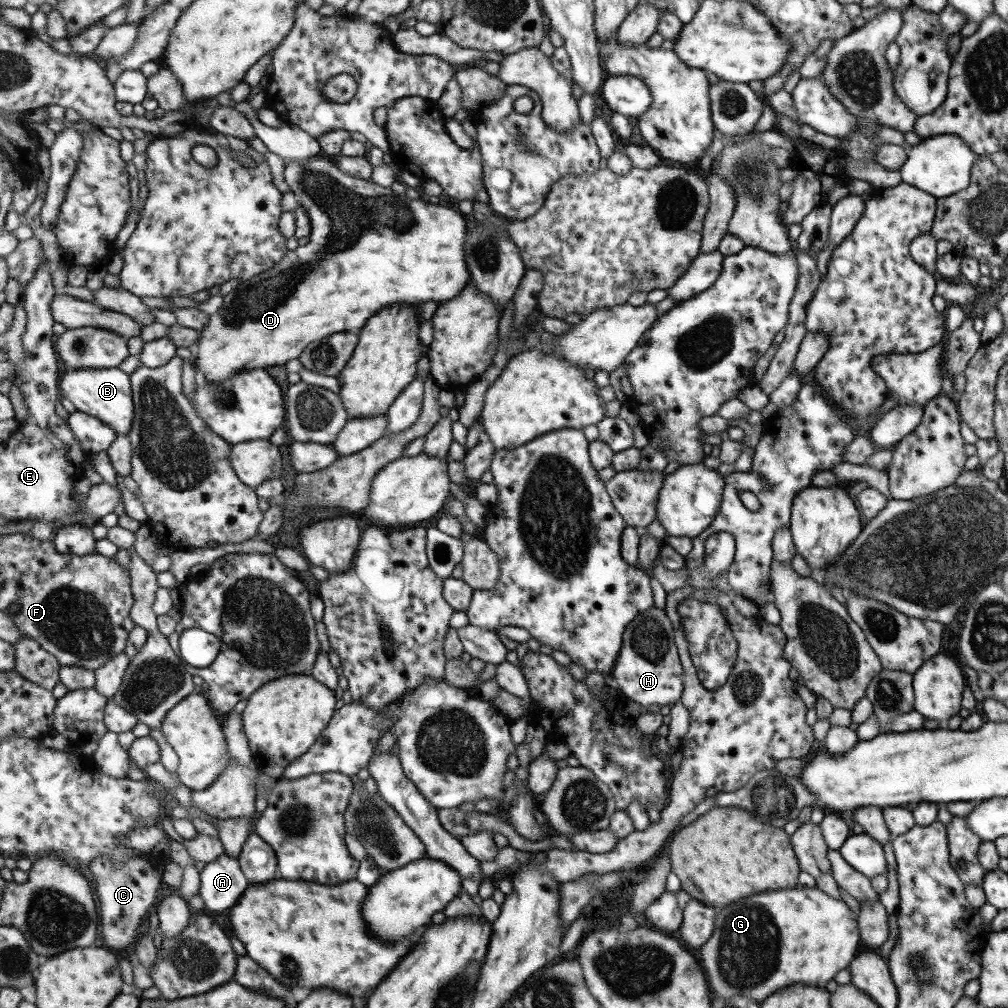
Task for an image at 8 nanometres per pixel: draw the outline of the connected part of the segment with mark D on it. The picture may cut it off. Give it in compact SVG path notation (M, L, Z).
M324 153L312 156L305 162L291 161L285 164L284 178L290 192L294 193L297 202L306 208L307 214L310 216L312 231L309 236L309 242L301 247L298 246L292 251L289 250L286 254L287 257L279 264L276 264L275 268L249 280L240 281L238 287L224 297L224 303L220 309L211 315L211 322L207 324L205 330L201 331L194 353L197 354L195 365L197 365L200 377L204 377L213 383L226 382L226 380L234 378L236 374L244 370L263 369L268 366L285 365L289 360L299 360L305 349L315 340L321 340L339 332L361 331L363 324L367 324L367 320L371 316L375 316L379 310L387 308L393 302L401 302L401 304L403 302L421 304L421 302L431 302L431 300L447 302L447 300L455 298L457 294L461 294L461 290L465 286L474 282L471 272L467 268L467 262L465 262L467 229L473 224L473 221L465 215L461 216L453 208L425 202L421 197L418 199L407 198L405 193L397 194L390 187L384 187L371 179L365 180L363 177L353 176L351 173L345 172L340 166L337 166Z

